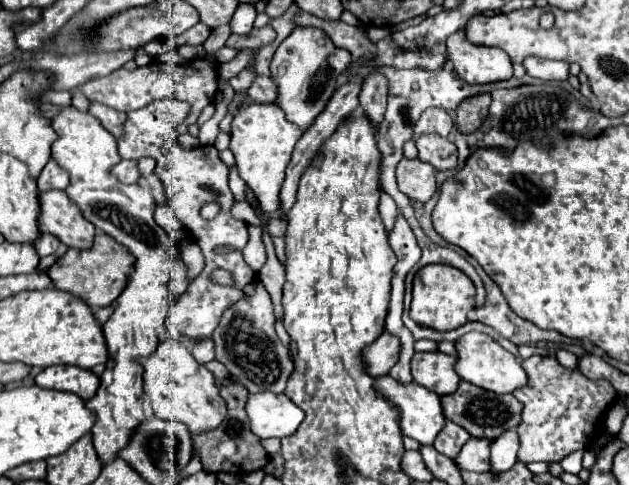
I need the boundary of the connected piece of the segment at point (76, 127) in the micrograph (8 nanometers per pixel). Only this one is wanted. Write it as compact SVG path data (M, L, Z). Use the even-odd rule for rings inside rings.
M70 105L52 119L52 127L58 135L58 139L52 143L52 159L70 173L70 185L66 187L68 197L78 205L86 221L130 249L128 253L136 259L128 275L128 285L116 301L114 313L102 325L110 359L106 363L106 371L100 377L96 395L86 403L86 407L96 413L96 423L90 431L94 437L94 447L102 463L108 463L116 457L118 449L128 443L134 425L144 421L144 369L140 359L156 351L166 327L166 315L176 301L174 293L170 291L170 277L174 273L174 243L170 235L164 233L164 229L152 219L156 207L152 191L140 185L120 183L118 177L112 175L112 167L120 163L122 157L118 153L116 139L106 133L102 125L98 125L96 117Z

